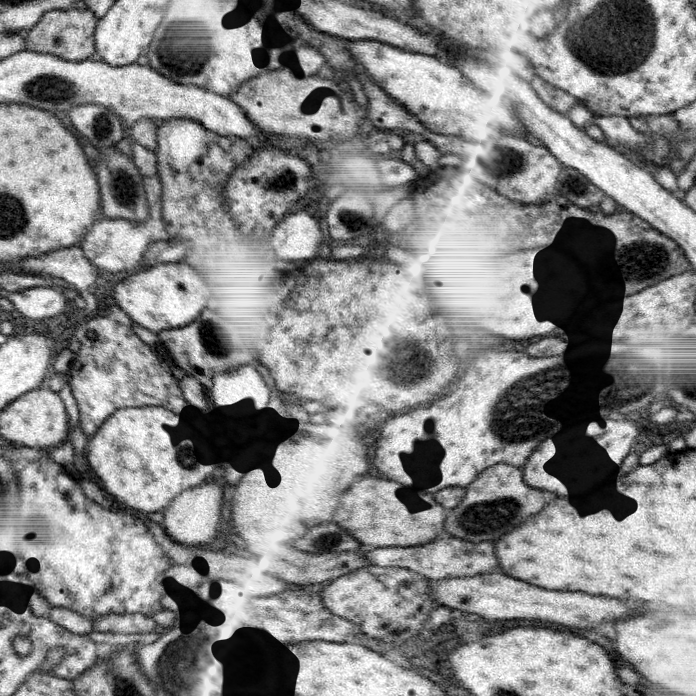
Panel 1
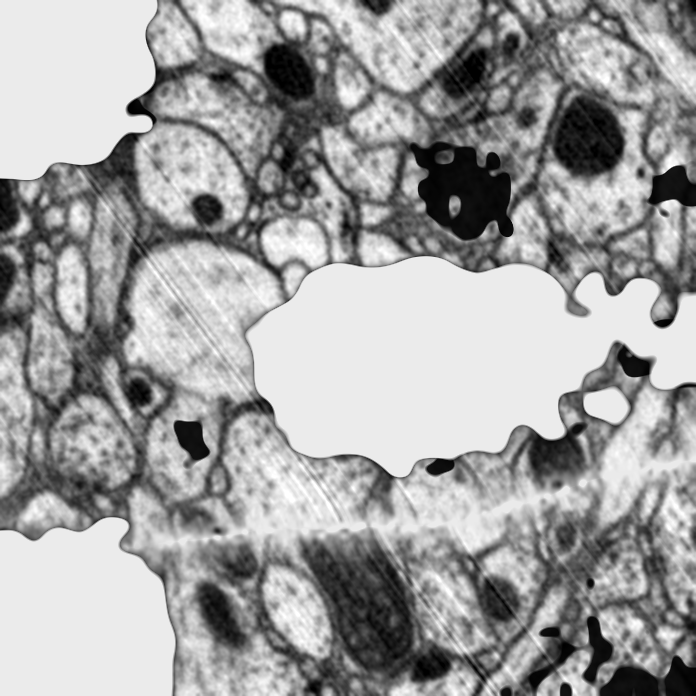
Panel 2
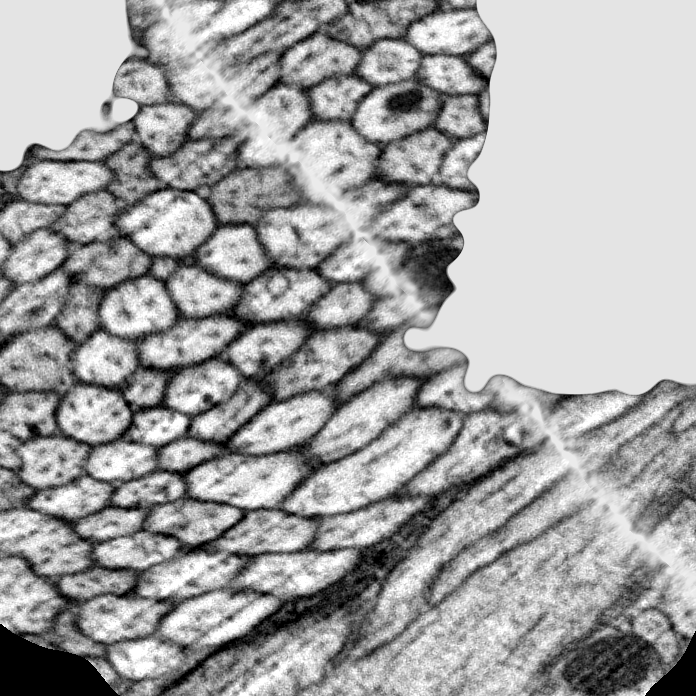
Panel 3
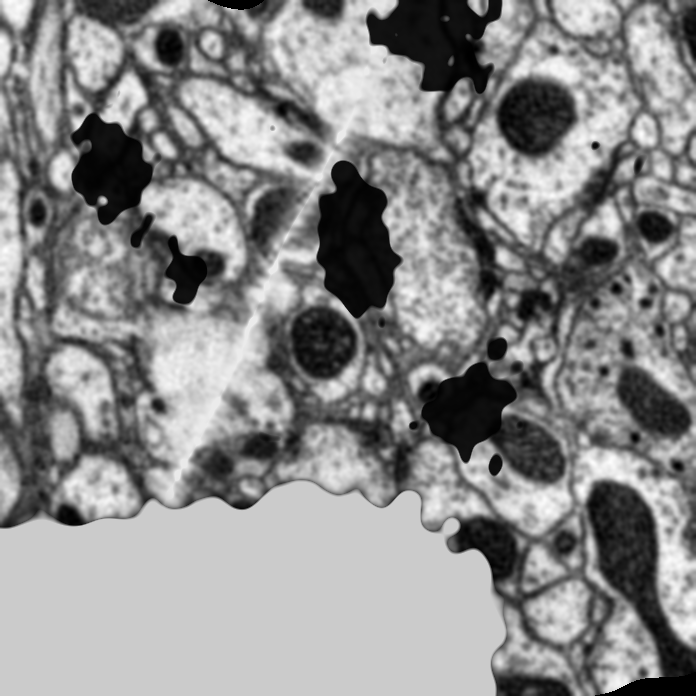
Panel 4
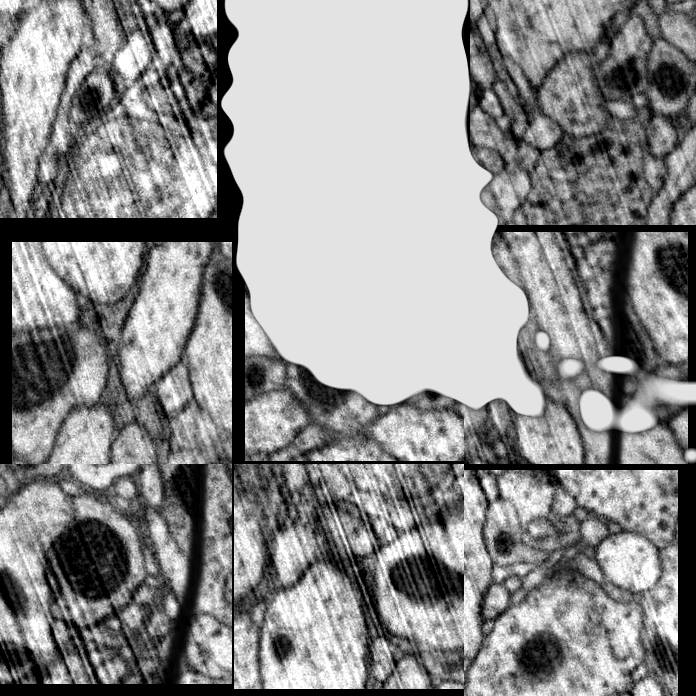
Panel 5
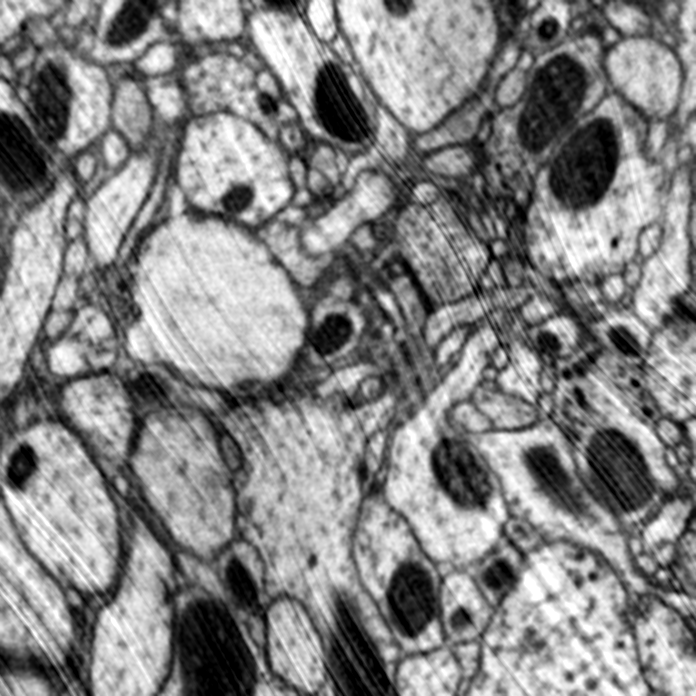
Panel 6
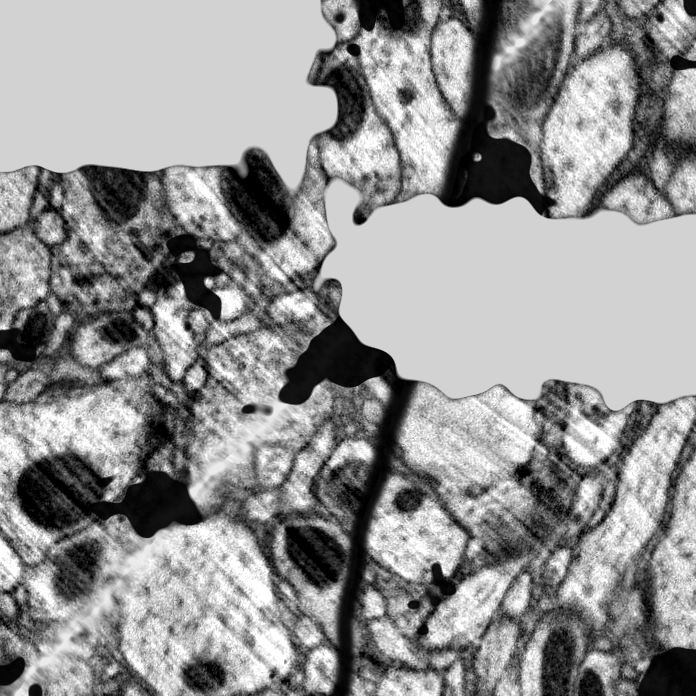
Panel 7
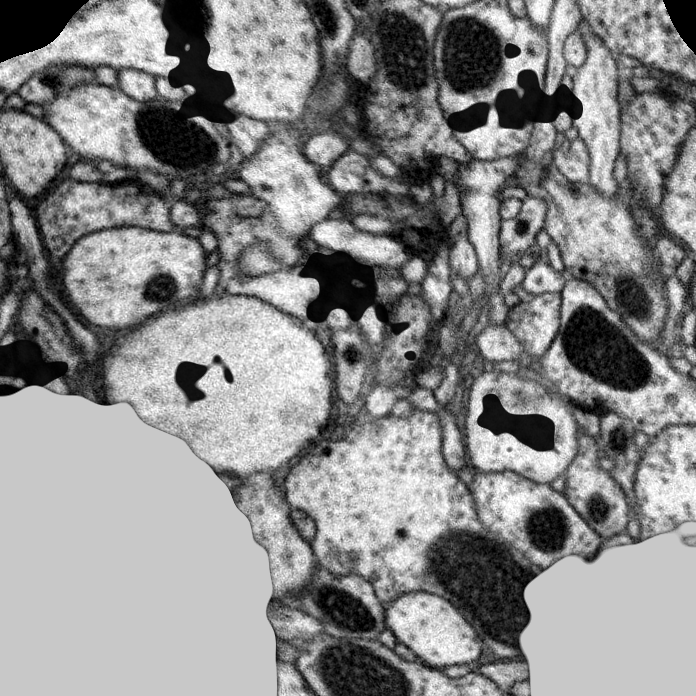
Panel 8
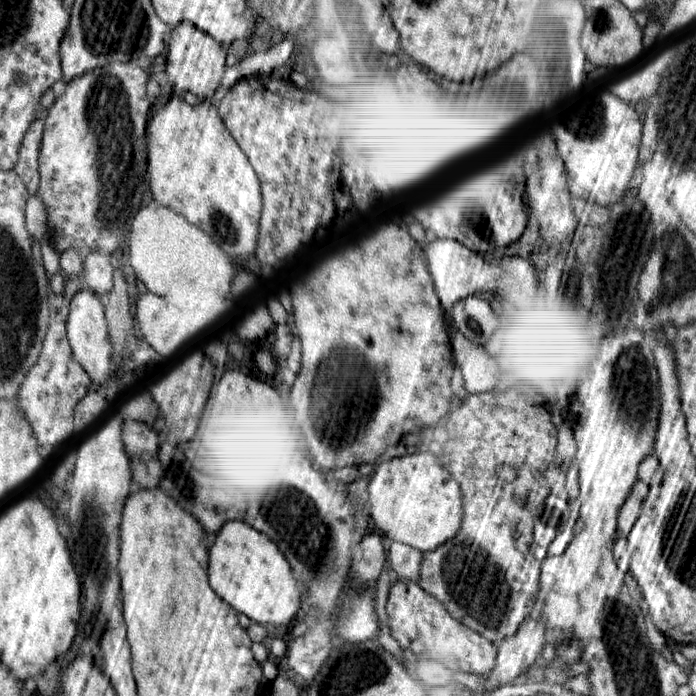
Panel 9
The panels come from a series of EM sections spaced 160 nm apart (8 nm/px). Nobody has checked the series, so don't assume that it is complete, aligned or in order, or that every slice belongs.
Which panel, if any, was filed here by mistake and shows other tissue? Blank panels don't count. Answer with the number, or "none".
3

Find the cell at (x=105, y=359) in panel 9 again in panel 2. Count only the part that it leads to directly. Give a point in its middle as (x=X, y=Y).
(x=73, y=285)

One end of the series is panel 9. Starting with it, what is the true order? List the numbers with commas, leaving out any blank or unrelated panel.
9, 1, 2, 8, 6, 7, 4, 5

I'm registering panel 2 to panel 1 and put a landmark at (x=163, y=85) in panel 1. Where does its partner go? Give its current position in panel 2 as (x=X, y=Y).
(x=546, y=116)

